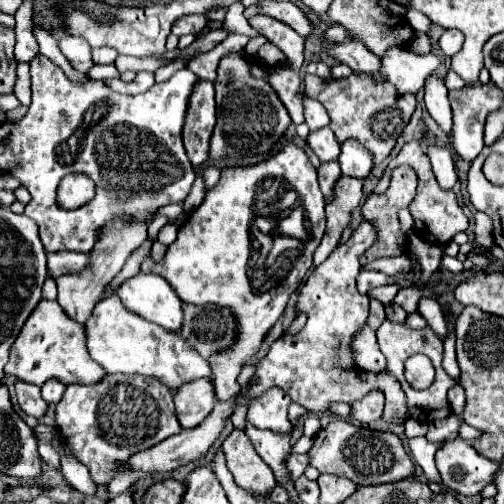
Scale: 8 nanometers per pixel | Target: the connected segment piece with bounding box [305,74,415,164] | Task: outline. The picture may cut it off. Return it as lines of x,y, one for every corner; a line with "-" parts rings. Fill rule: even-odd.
307,74
305,94
315,96
315,100
319,100
325,106
331,118
331,130
340,144
349,138
359,140
365,148
373,152
377,164
381,164
389,156
397,138
407,126
411,114
415,112
415,96
399,98
391,82
375,84
375,80
371,80
367,74
361,74
361,76
351,74
349,78
343,78
343,80
335,80
335,78
323,80
319,76

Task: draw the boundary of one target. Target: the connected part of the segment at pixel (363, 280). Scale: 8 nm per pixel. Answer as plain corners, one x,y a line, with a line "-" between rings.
361,270
357,276
357,288
361,294
367,294
371,288
383,286
383,284
393,284
395,280
387,274
381,272
373,272
373,270

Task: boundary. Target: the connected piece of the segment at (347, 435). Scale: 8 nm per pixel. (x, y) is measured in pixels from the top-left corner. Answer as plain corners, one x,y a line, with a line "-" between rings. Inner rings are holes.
335,420
327,428
323,428
315,436
315,444
309,456
311,466
315,466
319,472
347,478
357,486
389,484
393,480
405,480
415,474
415,466
397,434
355,426
345,420

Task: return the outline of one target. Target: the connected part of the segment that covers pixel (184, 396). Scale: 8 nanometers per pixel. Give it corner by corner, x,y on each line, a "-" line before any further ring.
209,378
189,382
175,390
175,408
181,428
195,428
199,426
215,406
215,390

